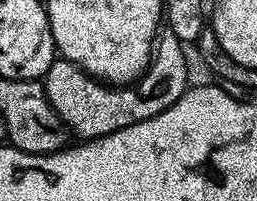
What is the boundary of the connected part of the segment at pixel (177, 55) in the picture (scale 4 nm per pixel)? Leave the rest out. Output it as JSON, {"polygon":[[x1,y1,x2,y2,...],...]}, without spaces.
{"polygon":[[169,32,165,33,157,41,155,54,151,59,150,67,147,68,138,86,140,88,135,87,133,90,115,90,113,87,107,86,95,80,93,77,86,75,81,68,77,68,72,62,56,58,52,62,52,66,48,66,46,75,41,81,42,89,46,92,46,98,61,123,65,125,71,133,74,131,75,134,78,135,78,138,89,142,101,136,112,134,116,130,124,130,136,122,144,122,144,119,162,113,172,102,178,101,186,91,189,83,189,81,187,81,188,64,183,48,185,48,183,43,176,39,174,35]]}

